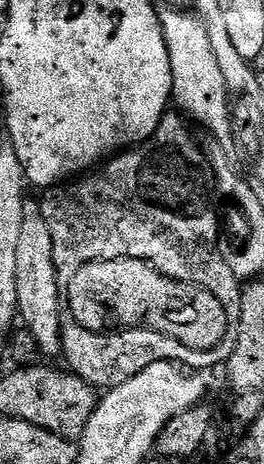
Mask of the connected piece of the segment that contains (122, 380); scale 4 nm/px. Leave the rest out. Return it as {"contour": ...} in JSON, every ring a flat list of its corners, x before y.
{"contour":[[166,113,156,132,140,146,132,147,108,159,104,165,86,173,80,180,46,189,45,198,40,199,41,215,47,220,47,226,51,231,55,260,58,264,73,262,72,264,77,266,86,266,92,262,120,258,143,260,177,282,198,286,211,292,227,312,228,331,215,348,195,350,174,337,145,327,104,332,83,328,72,320,66,321,61,328,61,354,69,361,68,369,101,392,108,392,119,384,127,384,131,376,139,376,143,369,149,368,155,362,175,362,193,372,207,372,209,368,219,364,226,365,235,352,236,341,239,340,243,286,241,280,231,271,228,257,221,252,219,246,219,216,217,206,213,203,215,174,211,169,210,159,205,159,196,136,189,131,190,123,180,113,173,113]]}

